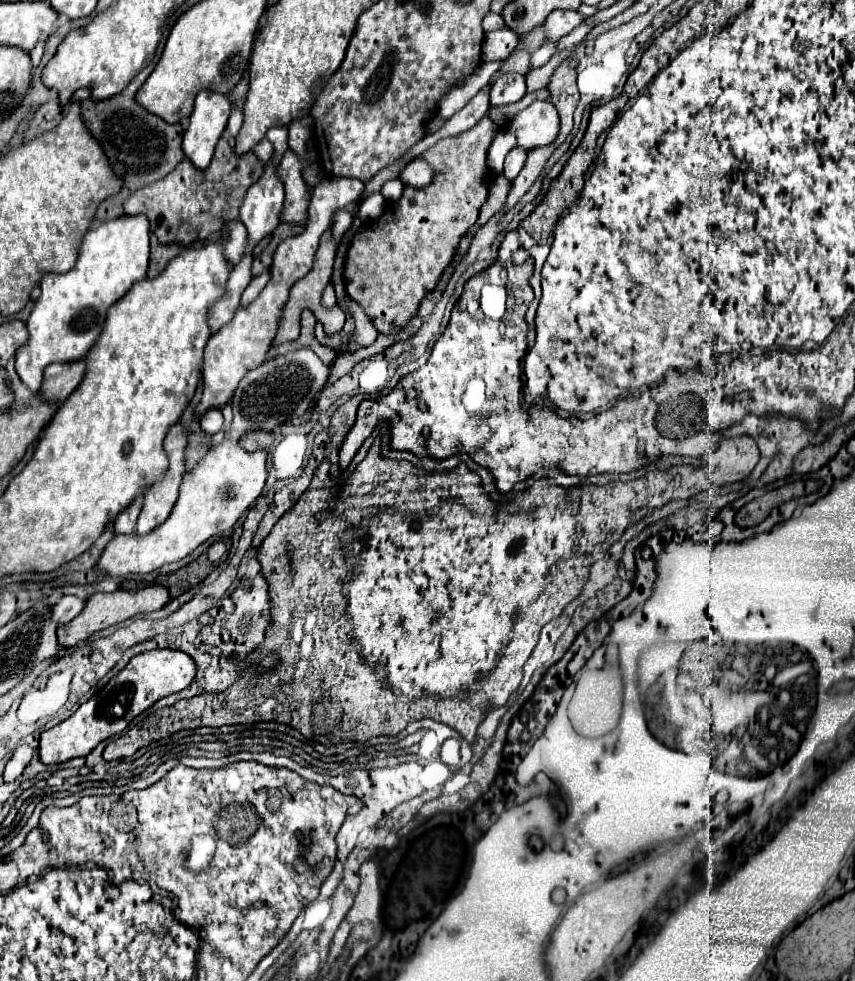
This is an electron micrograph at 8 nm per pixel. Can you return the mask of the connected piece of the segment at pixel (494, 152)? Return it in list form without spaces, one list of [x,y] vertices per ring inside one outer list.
[[[502,128],[498,130],[498,134],[494,136],[490,148],[488,148],[488,166],[500,174],[502,172],[502,164],[506,154],[516,146],[516,138],[514,134],[510,134],[510,128]]]

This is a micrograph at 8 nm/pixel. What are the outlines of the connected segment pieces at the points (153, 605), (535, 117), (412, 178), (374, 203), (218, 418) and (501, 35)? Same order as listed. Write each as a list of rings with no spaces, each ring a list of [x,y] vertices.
[[[146,586],[142,590],[136,590],[136,592],[128,592],[128,590],[116,590],[116,592],[110,592],[110,594],[92,594],[88,600],[86,600],[86,606],[84,610],[78,614],[78,618],[74,618],[74,622],[68,622],[64,626],[58,628],[58,644],[68,648],[68,646],[74,646],[78,644],[80,640],[86,640],[90,638],[94,632],[98,630],[104,630],[112,624],[118,624],[118,622],[124,622],[128,618],[132,618],[134,614],[140,614],[140,612],[152,612],[152,610],[160,610],[166,602],[170,600],[170,594],[166,588],[162,586]]]
[[[548,100],[532,102],[526,110],[518,112],[510,122],[512,132],[518,138],[518,146],[526,150],[554,142],[554,138],[558,136],[558,126],[558,112]]]
[[[416,158],[406,164],[406,168],[400,174],[400,180],[404,186],[414,186],[414,188],[424,188],[432,182],[432,168],[428,162]]]
[[[380,192],[370,194],[366,200],[360,202],[358,208],[358,216],[365,222],[380,218],[382,212],[384,212],[384,198],[380,196]]]
[[[218,408],[208,410],[208,412],[202,416],[200,424],[202,424],[202,430],[204,430],[206,434],[210,434],[210,436],[212,436],[212,434],[216,434],[216,432],[222,428],[222,424],[224,424],[222,412],[220,412]]]
[[[502,28],[498,32],[488,32],[482,42],[482,62],[508,58],[516,44],[518,44],[518,36],[510,28]]]

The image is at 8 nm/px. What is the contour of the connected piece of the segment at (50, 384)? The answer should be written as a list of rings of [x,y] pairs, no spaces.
[[[76,360],[76,362],[54,362],[44,370],[44,382],[42,382],[42,392],[46,400],[66,400],[70,392],[80,384],[86,372],[86,362]]]

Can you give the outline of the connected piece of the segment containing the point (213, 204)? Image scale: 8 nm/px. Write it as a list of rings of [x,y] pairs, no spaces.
[[[222,136],[212,164],[206,170],[198,170],[190,160],[182,160],[166,178],[132,192],[124,202],[126,214],[144,214],[150,220],[150,230],[162,244],[178,242],[190,246],[206,240],[210,234],[220,232],[228,220],[238,218],[238,208],[246,196],[246,190],[262,176],[262,164],[254,154],[236,156]]]

